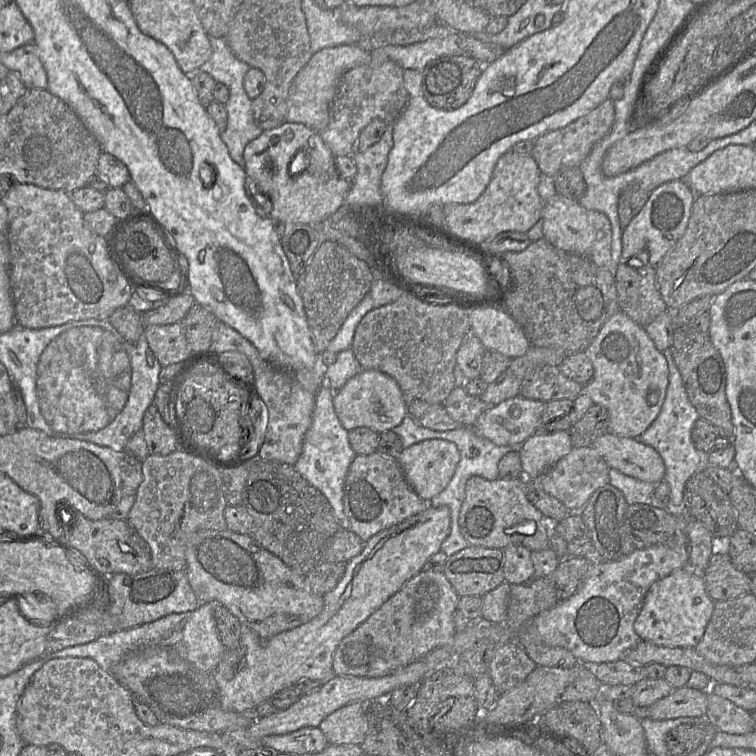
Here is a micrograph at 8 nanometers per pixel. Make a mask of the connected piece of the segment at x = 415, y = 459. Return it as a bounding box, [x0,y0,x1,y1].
[397,439,460,502]

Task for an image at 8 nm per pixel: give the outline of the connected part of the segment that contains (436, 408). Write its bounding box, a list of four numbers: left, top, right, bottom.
[408,399,460,431]

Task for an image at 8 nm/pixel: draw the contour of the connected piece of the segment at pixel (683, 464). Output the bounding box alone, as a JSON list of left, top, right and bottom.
[638,349,704,511]

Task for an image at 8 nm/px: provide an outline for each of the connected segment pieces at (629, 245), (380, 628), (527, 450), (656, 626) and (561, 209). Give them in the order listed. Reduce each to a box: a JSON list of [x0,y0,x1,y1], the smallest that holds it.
[[619,180,696,268],[333,570,459,676],[519,431,573,479],[633,569,715,648],[541,194,611,270]]

